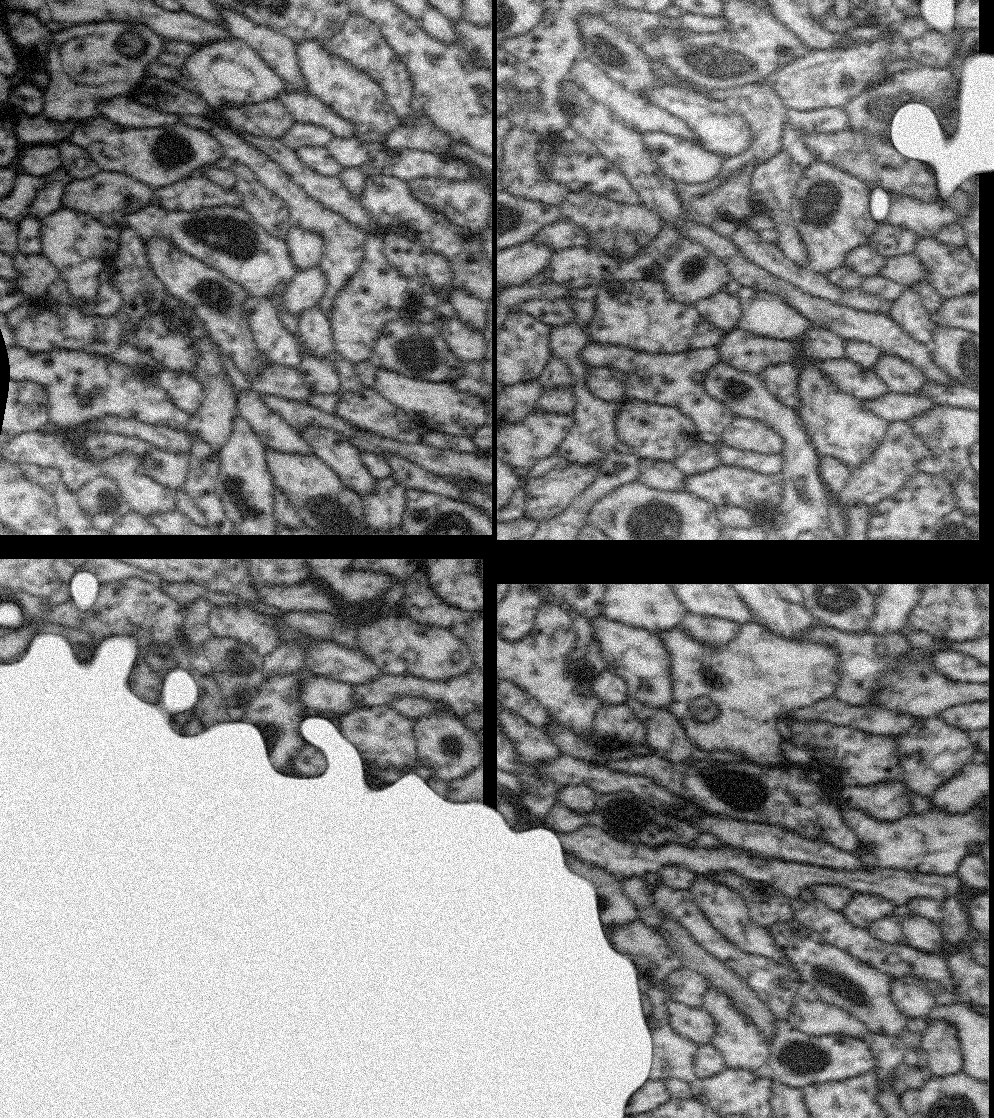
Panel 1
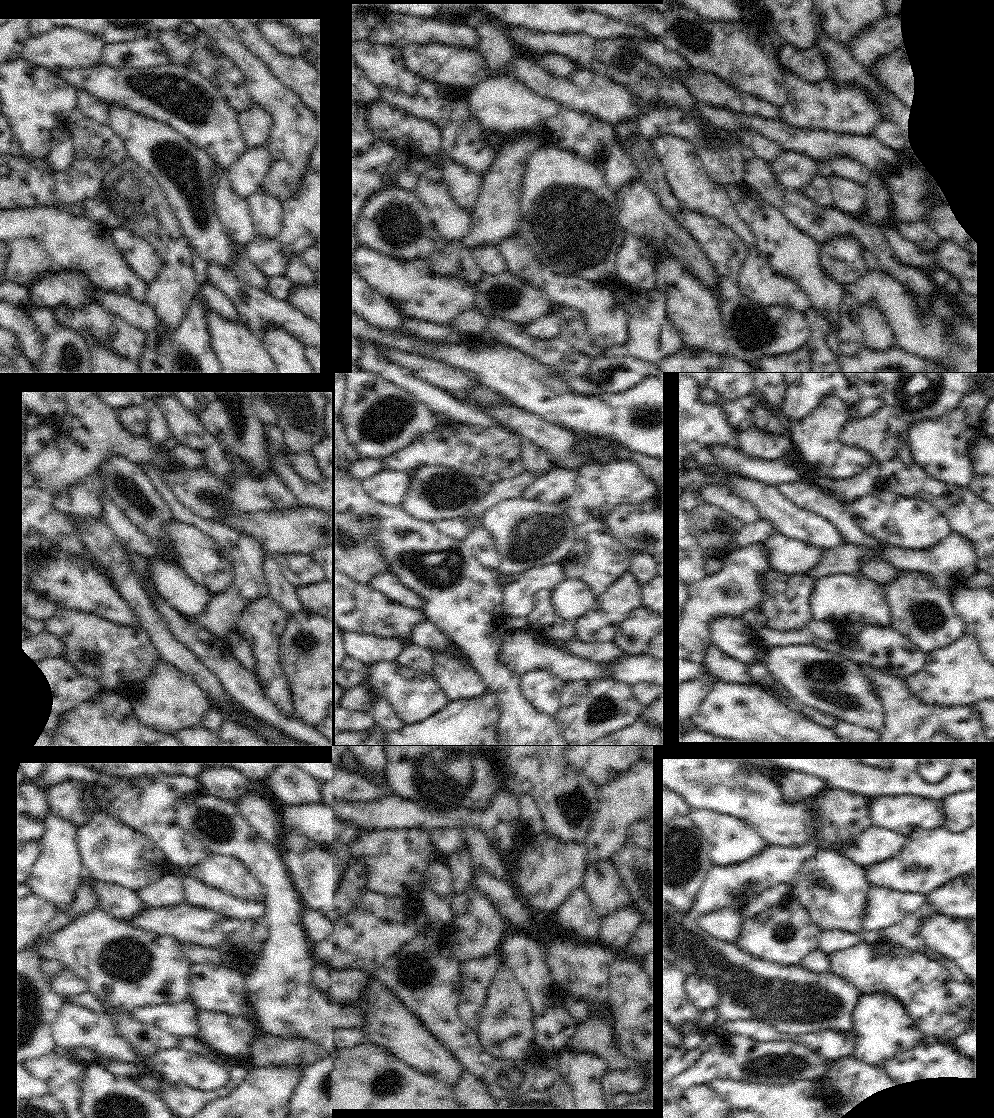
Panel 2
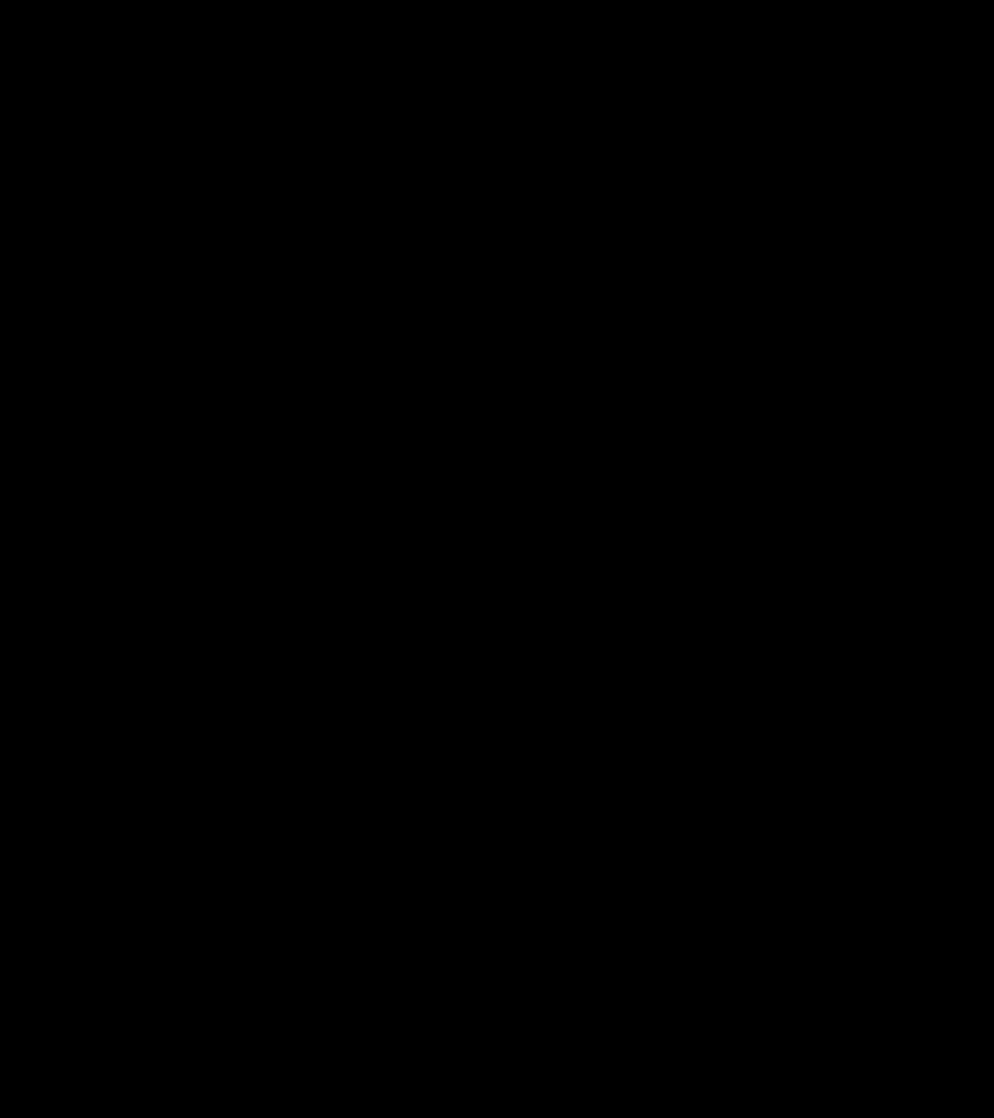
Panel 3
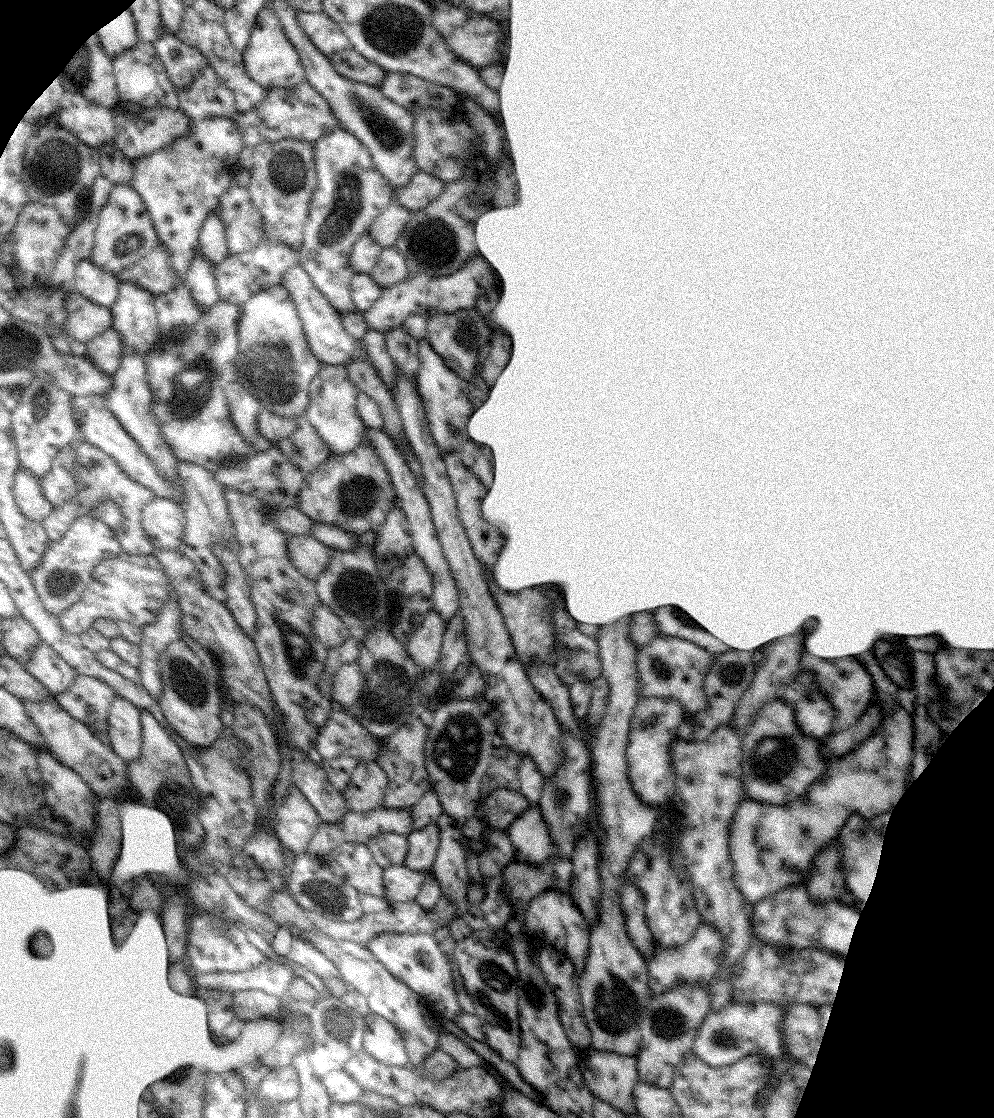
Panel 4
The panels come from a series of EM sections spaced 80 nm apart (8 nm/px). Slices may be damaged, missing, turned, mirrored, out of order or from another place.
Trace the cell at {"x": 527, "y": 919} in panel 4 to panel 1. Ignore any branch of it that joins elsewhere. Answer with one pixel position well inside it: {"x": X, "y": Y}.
{"x": 377, "y": 736}

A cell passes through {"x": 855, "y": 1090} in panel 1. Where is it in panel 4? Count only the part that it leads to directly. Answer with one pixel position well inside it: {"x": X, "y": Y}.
{"x": 673, "y": 667}

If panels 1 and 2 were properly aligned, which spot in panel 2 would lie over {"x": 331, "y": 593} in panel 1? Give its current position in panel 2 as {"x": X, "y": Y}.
{"x": 816, "y": 466}

